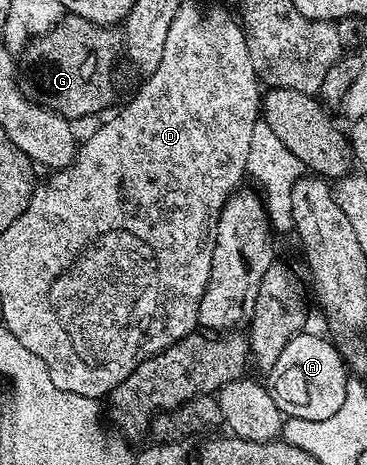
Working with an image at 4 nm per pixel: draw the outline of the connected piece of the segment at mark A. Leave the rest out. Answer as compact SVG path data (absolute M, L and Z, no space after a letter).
M302 332L293 337L279 352L279 360L267 372L267 389L271 400L281 409L282 415L318 422L327 420L343 408L347 396L350 371L337 347L328 337Z

